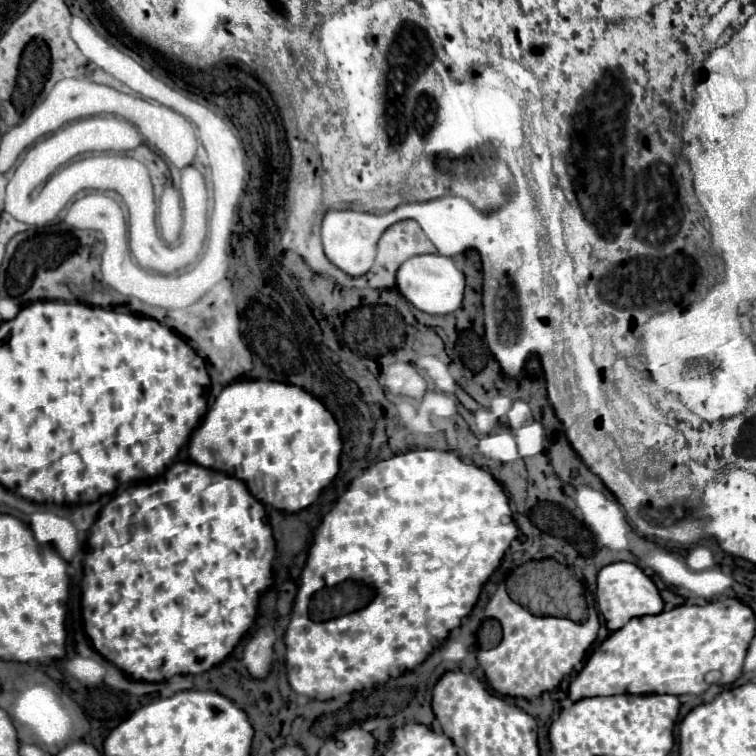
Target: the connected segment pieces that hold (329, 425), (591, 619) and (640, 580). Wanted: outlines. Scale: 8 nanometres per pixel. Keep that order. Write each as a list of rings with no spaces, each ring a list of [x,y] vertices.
[[[278,381],[230,383],[216,397],[204,421],[198,425],[190,439],[192,461],[196,461],[202,467],[216,469],[246,481],[250,493],[258,501],[288,513],[300,511],[308,507],[306,503],[314,503],[318,499],[320,491],[338,475],[340,453],[342,453],[340,427],[334,415],[330,415],[330,411],[324,407],[324,403],[310,395],[308,391],[302,391],[302,387]]]
[[[500,585],[486,605],[486,617],[500,621],[502,625],[502,641],[498,647],[490,651],[478,651],[478,663],[486,673],[488,683],[494,691],[510,697],[536,699],[544,691],[558,689],[560,681],[578,665],[586,649],[594,643],[600,628],[599,617],[595,610],[595,599],[591,592],[586,593],[588,605],[588,621],[578,625],[570,623],[570,619],[558,617],[534,617],[524,607],[514,603],[506,587]]]
[[[612,563],[600,569],[598,573],[598,589],[596,589],[596,599],[598,599],[598,609],[606,619],[606,627],[610,631],[622,629],[632,617],[642,617],[642,615],[656,615],[664,609],[664,601],[652,583],[652,579],[634,563]]]

